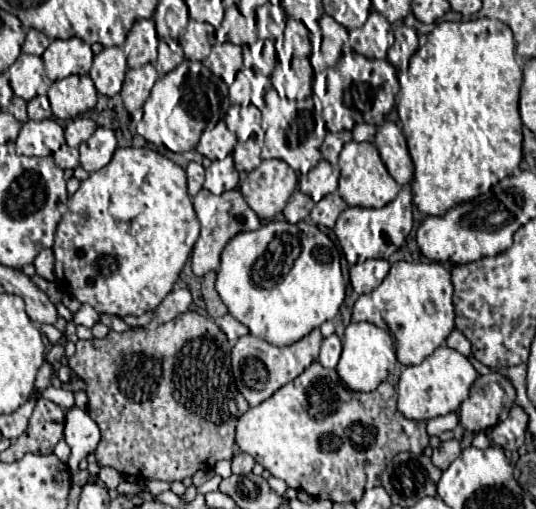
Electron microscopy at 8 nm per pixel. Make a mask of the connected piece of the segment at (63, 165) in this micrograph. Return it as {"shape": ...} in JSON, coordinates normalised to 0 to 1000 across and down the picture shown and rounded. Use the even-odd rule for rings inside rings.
{"shape":[[[119,285],[108,301],[101,301],[101,316],[112,332],[142,332],[146,328],[146,293]]]}

